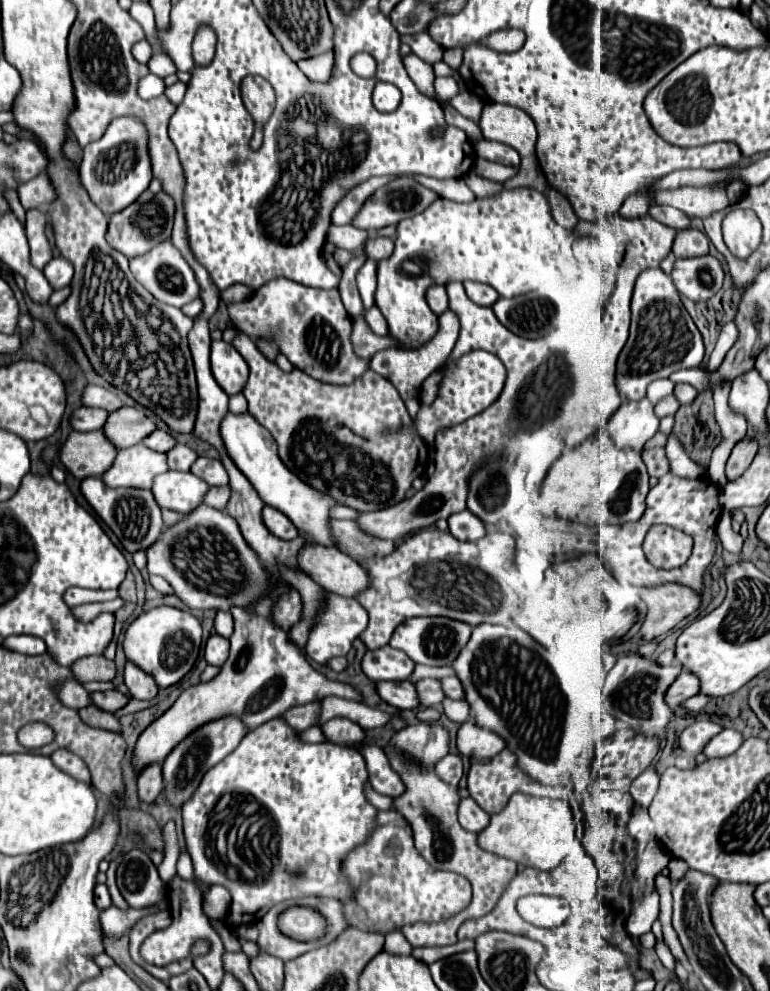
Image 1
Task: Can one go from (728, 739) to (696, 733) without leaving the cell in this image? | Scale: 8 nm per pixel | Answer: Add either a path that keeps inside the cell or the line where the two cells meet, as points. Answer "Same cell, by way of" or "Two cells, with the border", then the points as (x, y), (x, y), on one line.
Two cells, with the border (703, 753), (705, 751), (706, 745), (708, 745), (708, 743), (716, 735), (719, 735), (725, 728)

